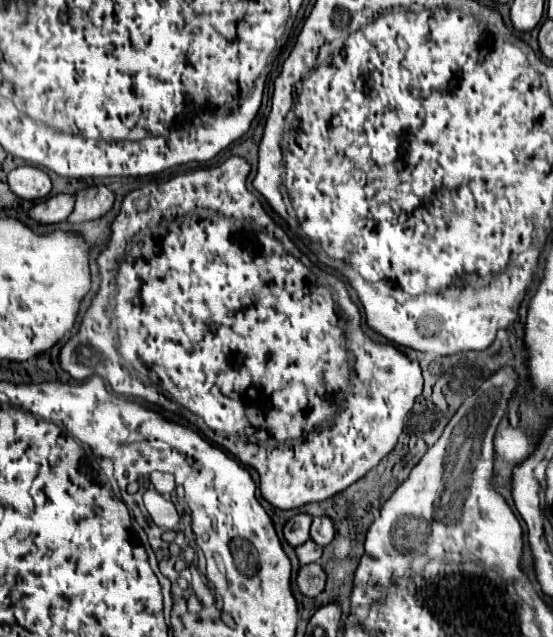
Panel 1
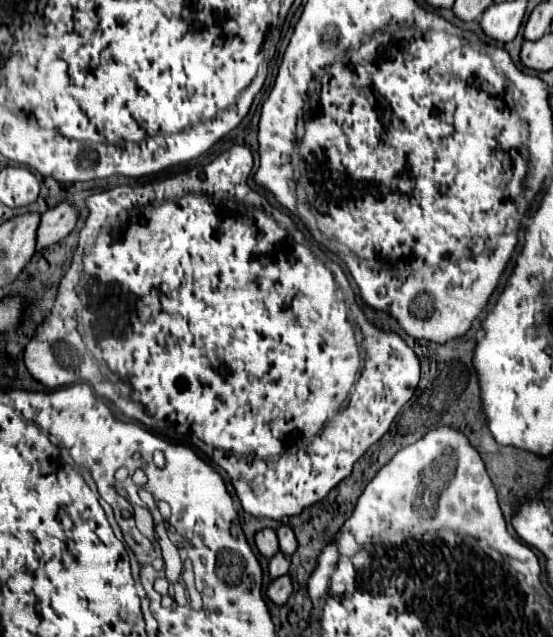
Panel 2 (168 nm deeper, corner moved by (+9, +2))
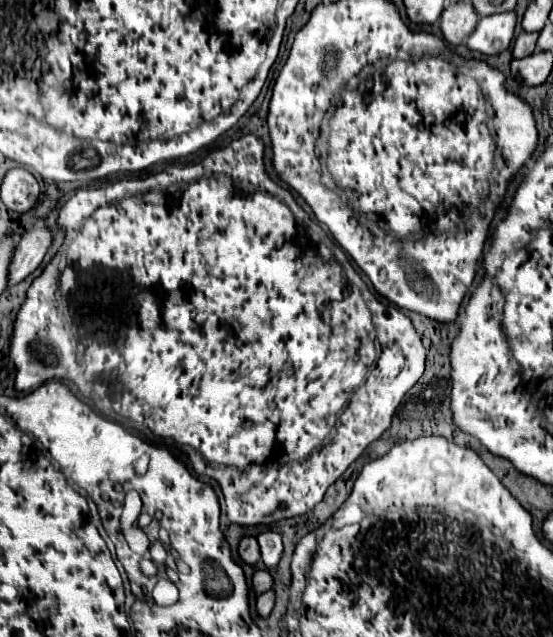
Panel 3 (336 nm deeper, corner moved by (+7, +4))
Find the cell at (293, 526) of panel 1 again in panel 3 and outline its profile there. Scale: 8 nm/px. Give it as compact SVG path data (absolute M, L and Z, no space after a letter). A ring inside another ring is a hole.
M245 536L245 538L239 542L237 556L239 556L239 562L241 562L241 564L255 564L255 562L259 560L257 540L255 540L253 536Z

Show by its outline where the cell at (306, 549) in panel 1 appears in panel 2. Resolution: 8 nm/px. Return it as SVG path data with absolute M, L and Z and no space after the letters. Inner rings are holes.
M277 552L271 558L271 562L269 562L269 574L271 574L271 578L277 578L277 576L287 574L289 568L291 568L291 556L287 556L283 552Z

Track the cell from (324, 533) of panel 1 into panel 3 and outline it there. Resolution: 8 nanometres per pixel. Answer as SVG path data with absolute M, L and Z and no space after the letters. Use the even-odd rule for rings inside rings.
M261 532L261 534L257 534L255 538L257 538L257 544L259 544L261 562L263 562L267 568L277 566L279 558L281 558L281 552L283 552L281 536L275 534L275 532Z

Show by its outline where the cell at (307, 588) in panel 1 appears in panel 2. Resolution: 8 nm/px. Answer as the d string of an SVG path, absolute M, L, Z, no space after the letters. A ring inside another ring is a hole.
M287 574L287 576L279 576L279 578L275 578L273 582L271 582L271 586L267 588L267 596L269 596L269 600L273 600L275 604L285 604L287 600L289 600L289 596L293 594L293 580L291 580L291 576Z

